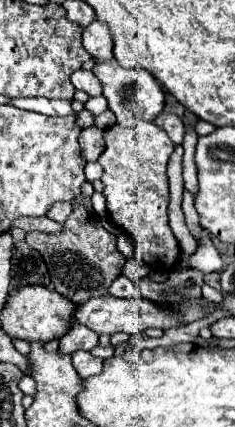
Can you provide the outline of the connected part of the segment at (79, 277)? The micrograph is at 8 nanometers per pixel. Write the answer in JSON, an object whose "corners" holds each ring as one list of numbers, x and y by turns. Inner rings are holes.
{"corners":[[84,195,74,199,74,211,64,223,62,233,26,233,24,241,44,257,56,291,76,305,106,295,110,289,108,285,122,275,122,265,126,261,126,257,116,249,116,237,100,225,90,199]]}

